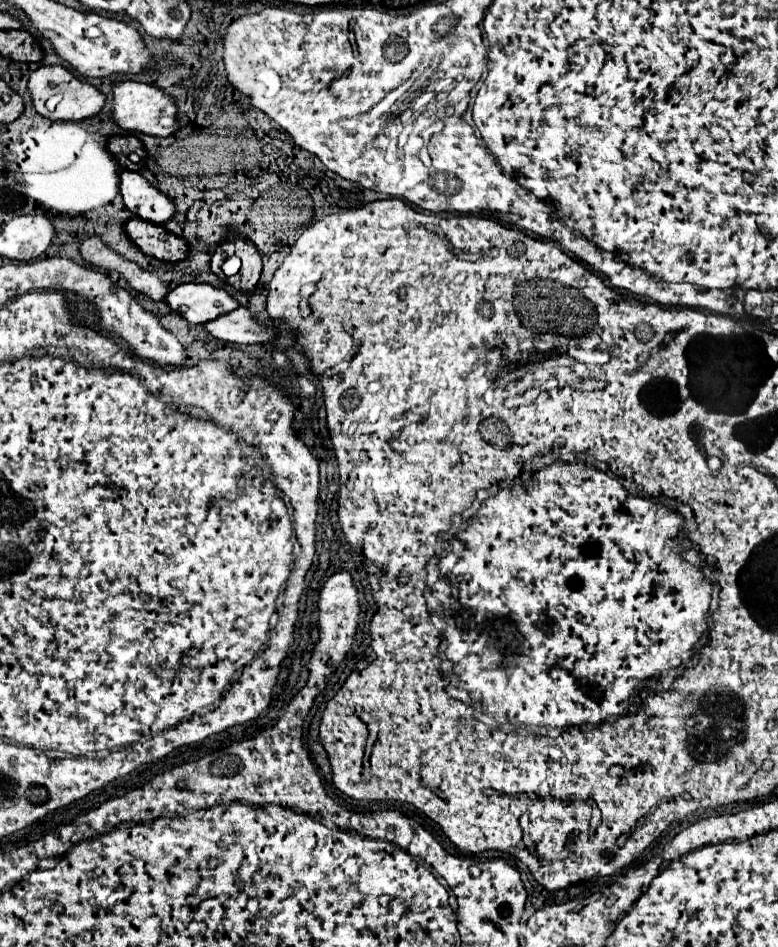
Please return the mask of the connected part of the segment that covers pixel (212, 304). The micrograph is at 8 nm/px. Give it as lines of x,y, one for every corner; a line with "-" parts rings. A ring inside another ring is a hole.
194,282
176,286
164,300
190,324
206,324
222,314
240,308
240,302
234,300
226,288

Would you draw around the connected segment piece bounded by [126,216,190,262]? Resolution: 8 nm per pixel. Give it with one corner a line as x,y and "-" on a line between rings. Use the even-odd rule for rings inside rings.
134,216
126,224
126,232
130,240
148,256
154,256
164,262
180,262
188,258
188,242
160,224
144,222
138,216

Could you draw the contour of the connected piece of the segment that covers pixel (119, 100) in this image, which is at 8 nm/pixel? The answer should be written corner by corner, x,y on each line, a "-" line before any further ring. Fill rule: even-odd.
120,82
114,86
114,120
124,130
166,138
176,130
180,130
180,122
176,116
178,116
176,102
166,92
162,92
152,84

